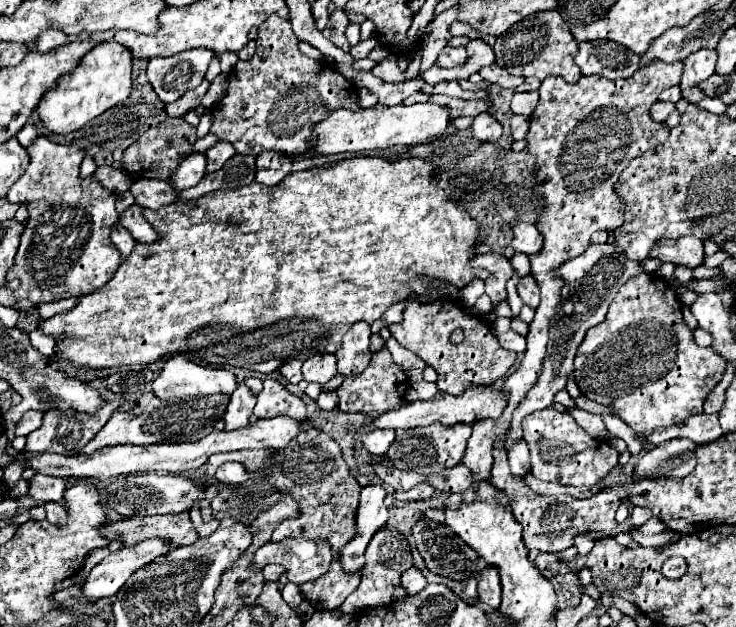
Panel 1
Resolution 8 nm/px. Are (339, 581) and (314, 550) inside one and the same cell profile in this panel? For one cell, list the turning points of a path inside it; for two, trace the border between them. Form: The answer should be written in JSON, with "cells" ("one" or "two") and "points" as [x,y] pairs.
{"cells":"two","points":[[297,588],[326,574],[333,563],[335,554]]}

